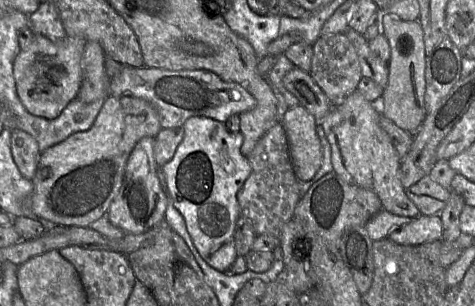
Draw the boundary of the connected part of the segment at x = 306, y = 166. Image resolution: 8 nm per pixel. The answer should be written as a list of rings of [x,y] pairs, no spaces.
[[[299,105],[290,107],[283,118],[289,152],[296,177],[301,182],[310,181],[322,164],[323,151],[318,137],[315,117]]]

